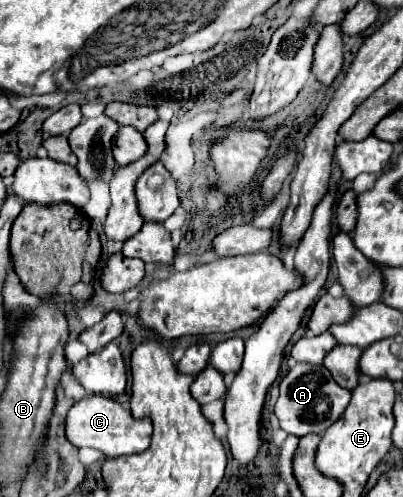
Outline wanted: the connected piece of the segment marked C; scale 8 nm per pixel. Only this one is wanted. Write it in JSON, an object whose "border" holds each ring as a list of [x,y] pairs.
{"border":[[[92,396],[76,402],[66,416],[66,438],[78,448],[90,446],[100,450],[108,458],[144,452],[150,444],[150,436],[152,436],[150,418],[134,418],[130,408],[124,408],[120,402],[106,396]]]}

